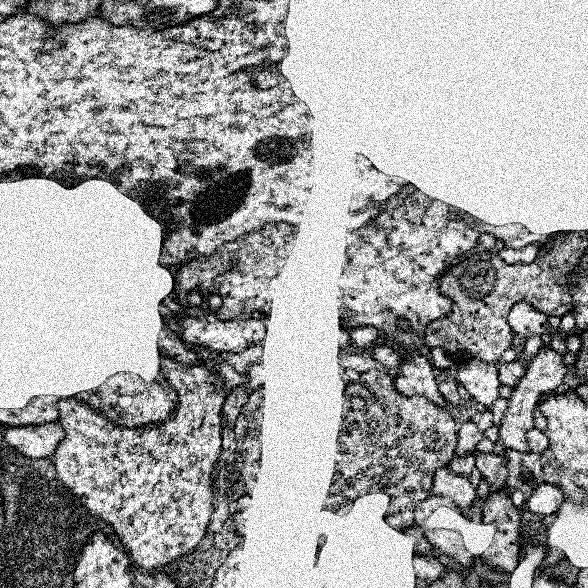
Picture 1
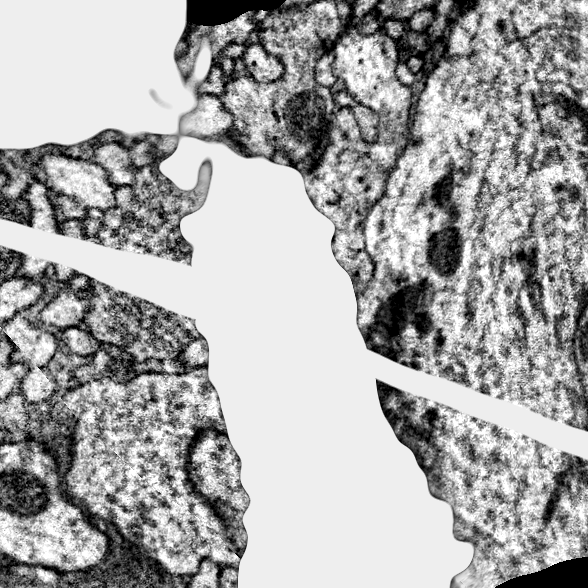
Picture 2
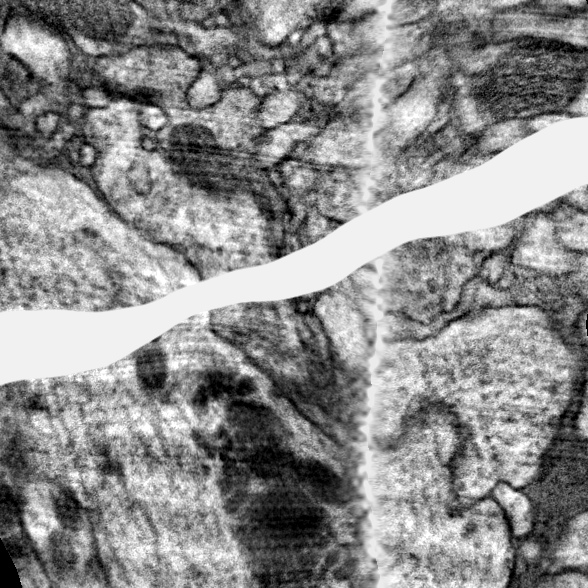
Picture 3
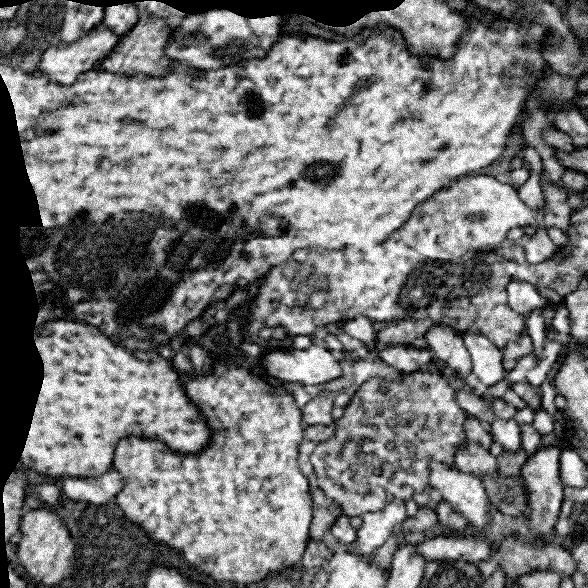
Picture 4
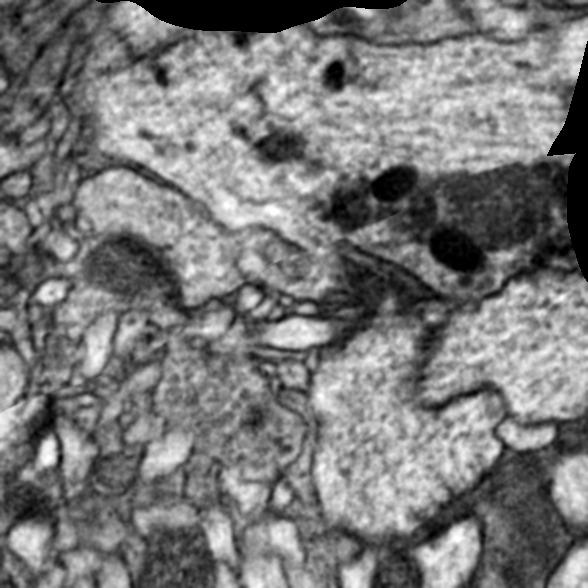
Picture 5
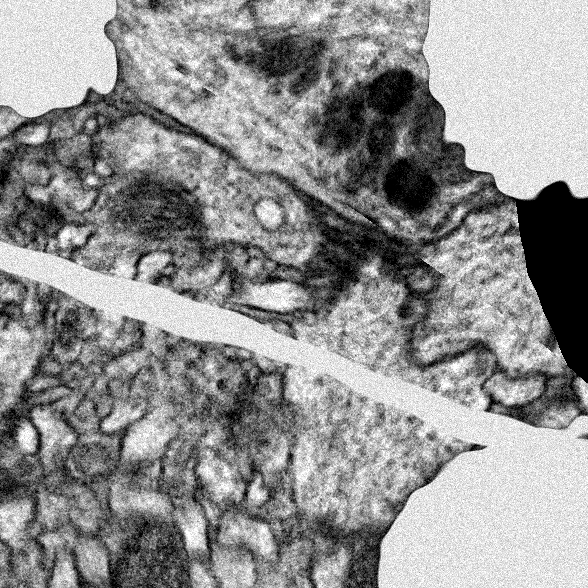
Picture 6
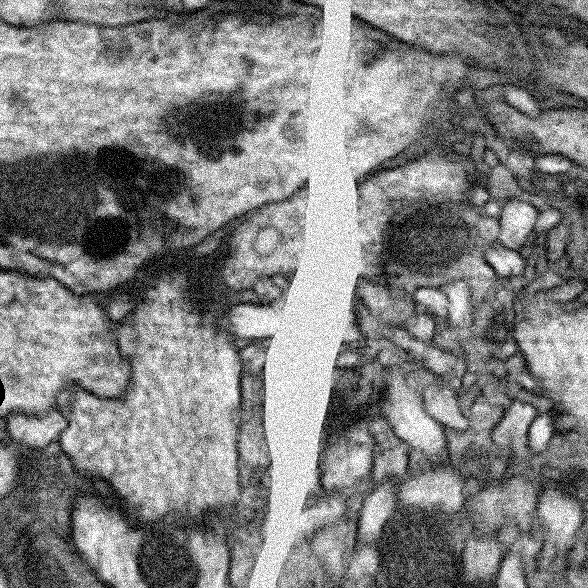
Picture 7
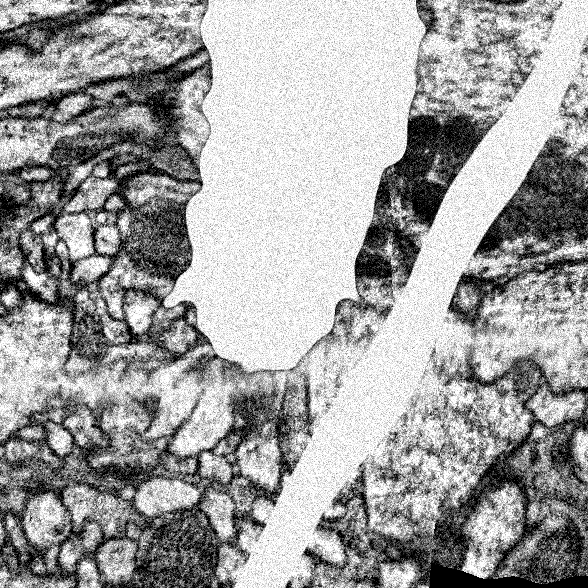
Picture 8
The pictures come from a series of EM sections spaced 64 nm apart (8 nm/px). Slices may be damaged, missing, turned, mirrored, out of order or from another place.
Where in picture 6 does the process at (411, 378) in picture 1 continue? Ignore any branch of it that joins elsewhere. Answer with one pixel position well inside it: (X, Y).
(187, 279)

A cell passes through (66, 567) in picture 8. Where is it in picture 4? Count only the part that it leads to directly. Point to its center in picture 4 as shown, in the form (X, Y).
(544, 585)

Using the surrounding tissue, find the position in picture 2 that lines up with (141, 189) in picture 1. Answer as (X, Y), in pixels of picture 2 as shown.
(409, 409)

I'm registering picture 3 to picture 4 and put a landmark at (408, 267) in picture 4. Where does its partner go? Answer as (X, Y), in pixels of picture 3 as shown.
(200, 198)

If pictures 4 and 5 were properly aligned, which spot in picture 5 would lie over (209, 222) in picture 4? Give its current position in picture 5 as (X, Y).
(387, 191)

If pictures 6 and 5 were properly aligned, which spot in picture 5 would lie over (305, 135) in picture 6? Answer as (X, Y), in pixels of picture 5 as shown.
(313, 215)

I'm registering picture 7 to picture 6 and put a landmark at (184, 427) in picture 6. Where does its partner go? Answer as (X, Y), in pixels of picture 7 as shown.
(388, 425)

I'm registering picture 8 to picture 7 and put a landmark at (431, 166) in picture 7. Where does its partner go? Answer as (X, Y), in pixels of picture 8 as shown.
(159, 176)

